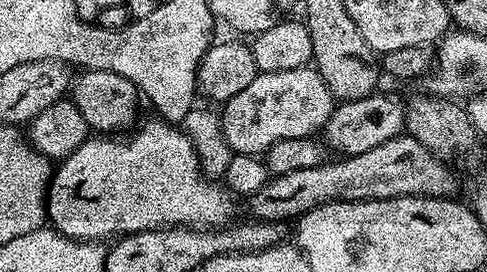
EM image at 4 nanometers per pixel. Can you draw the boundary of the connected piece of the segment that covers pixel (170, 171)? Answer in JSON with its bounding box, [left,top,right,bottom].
[47,118,234,242]

